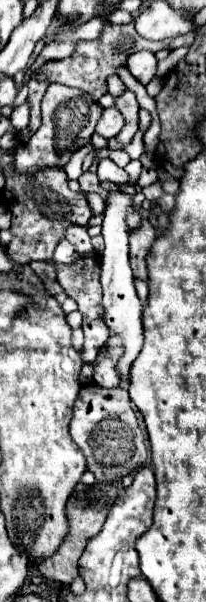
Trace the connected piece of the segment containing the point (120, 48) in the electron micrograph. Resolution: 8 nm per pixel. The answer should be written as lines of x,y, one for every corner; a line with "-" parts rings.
104,22
104,30
102,30
102,36
96,38
96,40
78,40
76,42
76,50
62,58
62,60
56,60
56,62
46,62
42,66
42,76
44,80
40,82
36,76
30,80
28,84
28,102
30,106
40,106
40,100
42,100
42,94
44,90
52,84
52,82
58,82
58,84
64,84
64,86
72,86
72,88
80,88
84,92
88,92
90,96
94,96
94,100
98,100
108,88
106,88
106,78
110,74
116,72
118,66
124,66
126,64
126,58
138,50
150,50
150,52
158,52
158,50
164,50
164,48
170,48
170,44
166,42
150,42
150,40
144,40
136,30
134,30
134,22
130,24
112,24
112,22

